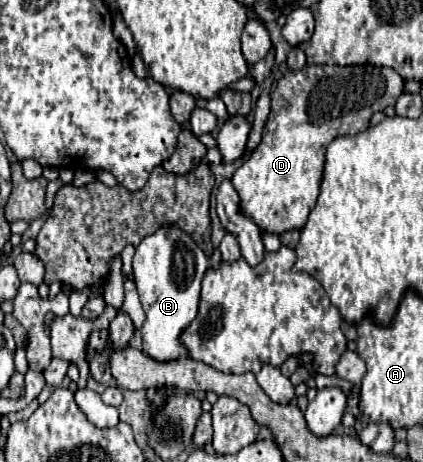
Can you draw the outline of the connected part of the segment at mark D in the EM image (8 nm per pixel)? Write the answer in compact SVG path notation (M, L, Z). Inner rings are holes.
M307 65L301 71L285 73L285 77L277 83L277 89L271 93L271 113L265 123L261 143L233 175L233 187L241 197L243 213L247 213L263 231L269 233L281 235L289 229L301 229L317 203L327 145L339 135L357 135L365 131L375 111L395 105L397 97L403 93L403 83L405 81L401 75L397 75L393 69L375 65Z

